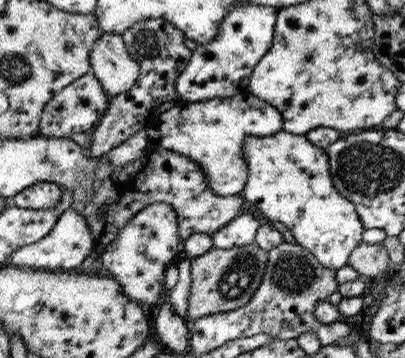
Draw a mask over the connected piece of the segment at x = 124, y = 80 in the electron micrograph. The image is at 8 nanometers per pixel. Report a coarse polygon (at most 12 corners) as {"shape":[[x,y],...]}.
{"shape":[[103,33],[92,51],[93,73],[111,95],[140,77],[122,35]]}

